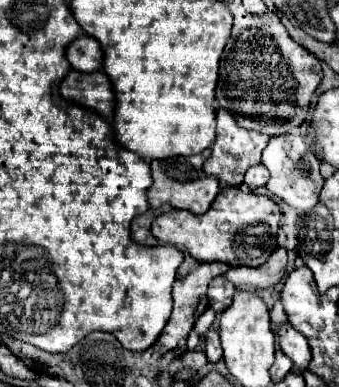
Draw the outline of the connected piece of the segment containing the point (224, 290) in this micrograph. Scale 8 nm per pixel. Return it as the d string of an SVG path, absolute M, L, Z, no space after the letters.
M223 276L215 278L211 284L209 284L209 306L215 310L215 312L223 312L229 304L231 304L231 298L233 298L233 292L237 288L233 284L229 284L229 280L225 280Z

